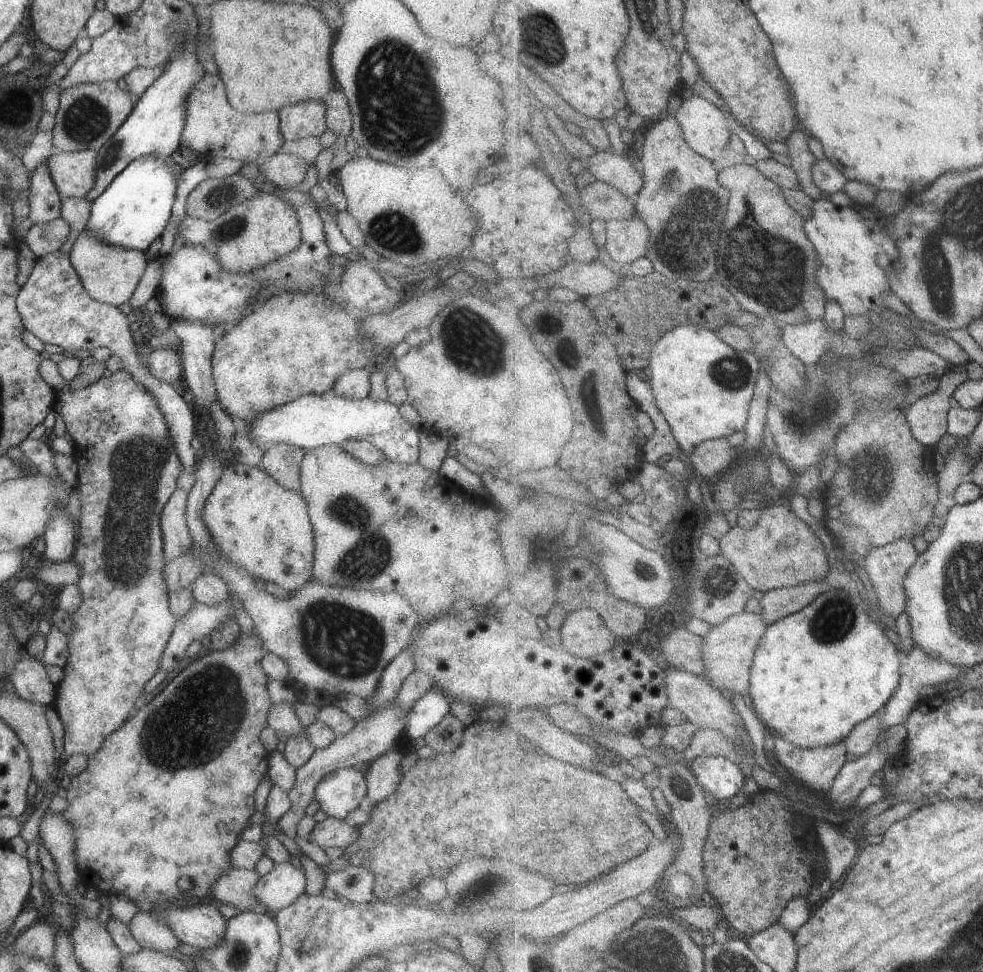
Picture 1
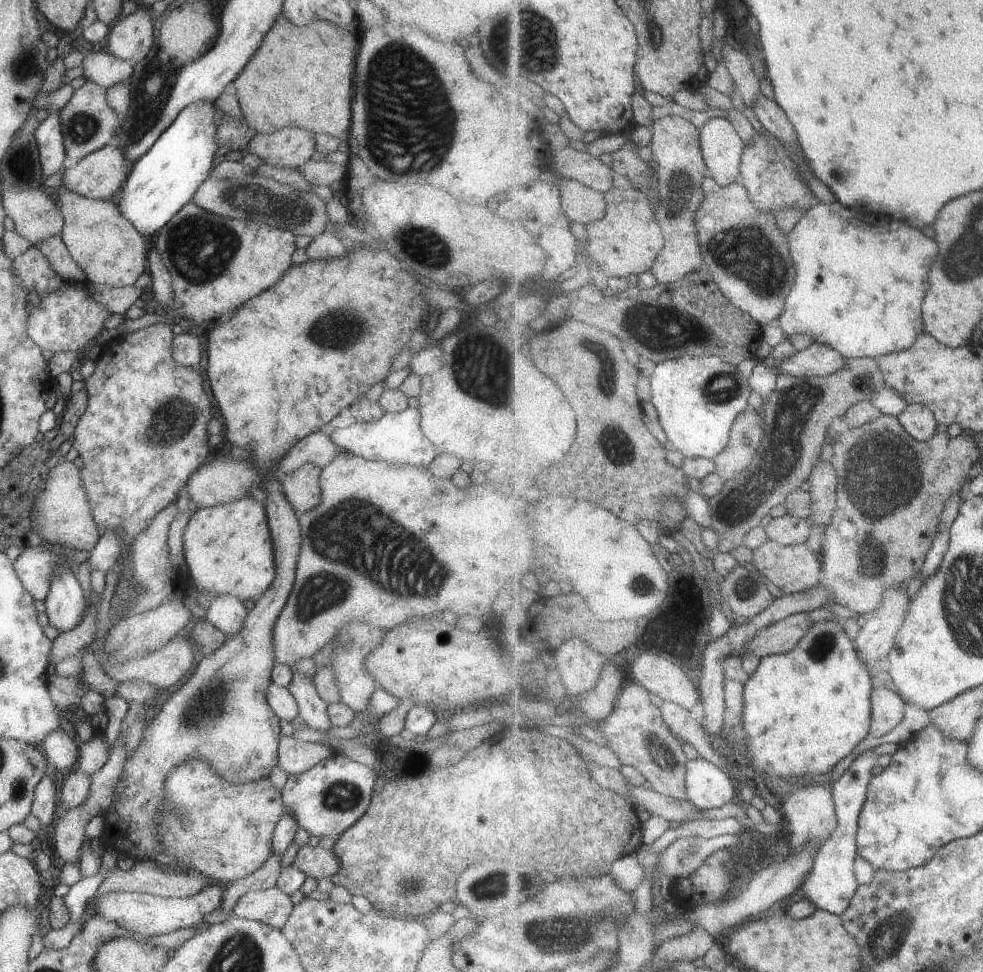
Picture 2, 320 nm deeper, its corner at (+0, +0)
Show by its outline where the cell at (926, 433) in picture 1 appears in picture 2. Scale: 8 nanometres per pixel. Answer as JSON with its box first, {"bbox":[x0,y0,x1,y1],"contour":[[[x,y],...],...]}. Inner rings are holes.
{"bbox":[898,404,939,442],"contour":[[[910,404],[898,418],[905,430],[918,441],[927,442],[937,434],[939,423],[931,409],[925,405]]]}

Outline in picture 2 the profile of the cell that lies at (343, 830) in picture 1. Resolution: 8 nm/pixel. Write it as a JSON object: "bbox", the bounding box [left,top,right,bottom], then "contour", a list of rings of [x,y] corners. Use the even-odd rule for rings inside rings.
{"bbox":[292,845,340,879],"contour":[[[305,845],[296,850],[292,865],[306,877],[327,879],[340,868],[338,858],[332,853],[317,845],[315,848]]]}

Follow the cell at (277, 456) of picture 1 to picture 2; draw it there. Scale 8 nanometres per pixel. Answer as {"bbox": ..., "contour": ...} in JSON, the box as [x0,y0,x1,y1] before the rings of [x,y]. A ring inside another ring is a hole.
{"bbox":[281,463,320,514],"contour":[[[303,463],[281,480],[282,492],[296,514],[311,510],[320,501],[318,476],[320,468]]]}

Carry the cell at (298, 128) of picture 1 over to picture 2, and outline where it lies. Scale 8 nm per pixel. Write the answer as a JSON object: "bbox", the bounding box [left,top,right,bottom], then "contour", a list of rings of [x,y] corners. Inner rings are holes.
{"bbox":[243,127,314,168],"contour":[[[285,127],[273,132],[255,133],[243,153],[258,156],[263,163],[277,168],[299,168],[314,151],[314,135],[297,127]]]}

